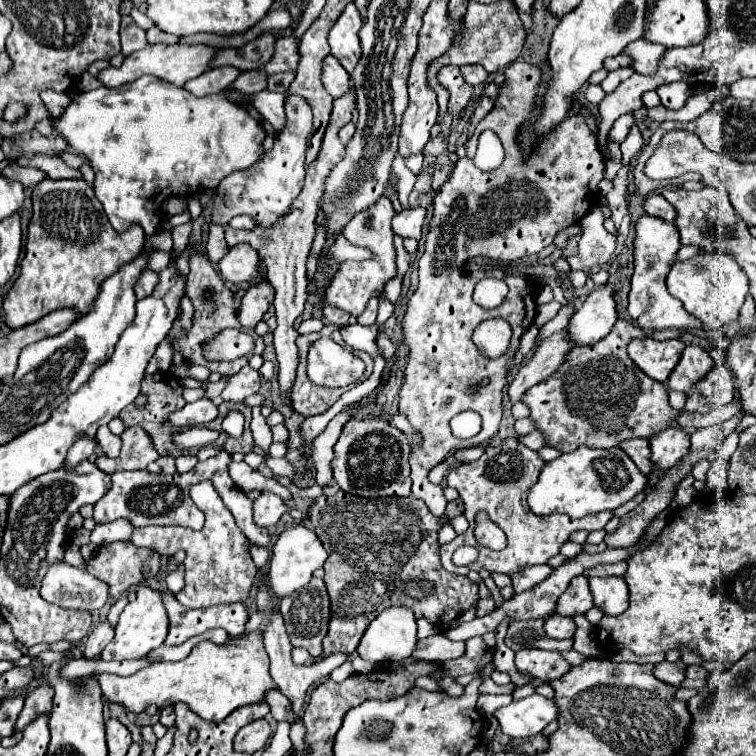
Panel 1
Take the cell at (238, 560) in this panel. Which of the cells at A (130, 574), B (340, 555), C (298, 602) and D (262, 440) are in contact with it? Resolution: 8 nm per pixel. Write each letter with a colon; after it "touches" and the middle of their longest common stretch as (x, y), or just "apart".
A: touches (144, 547)
B: apart
C: apart
D: apart

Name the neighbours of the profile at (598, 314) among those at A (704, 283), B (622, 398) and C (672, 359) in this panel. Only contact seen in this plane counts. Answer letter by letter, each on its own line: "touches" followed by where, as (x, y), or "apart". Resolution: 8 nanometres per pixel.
A: apart
B: touches (600, 339)
C: apart

